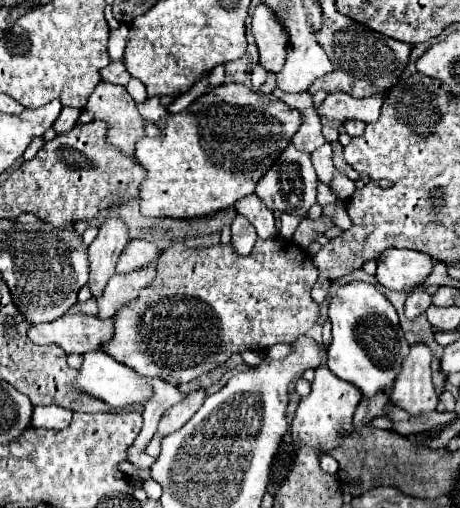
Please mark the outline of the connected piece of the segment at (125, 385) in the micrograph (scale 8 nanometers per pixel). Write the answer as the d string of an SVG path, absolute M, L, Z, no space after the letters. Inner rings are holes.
M97 349L83 355L83 365L79 367L79 373L77 373L77 379L73 381L73 387L81 393L87 393L89 397L105 401L111 407L145 403L151 397L151 389L149 389L149 385L145 385L141 375L137 375L133 369L117 363L113 357L109 357L103 351L97 351Z

